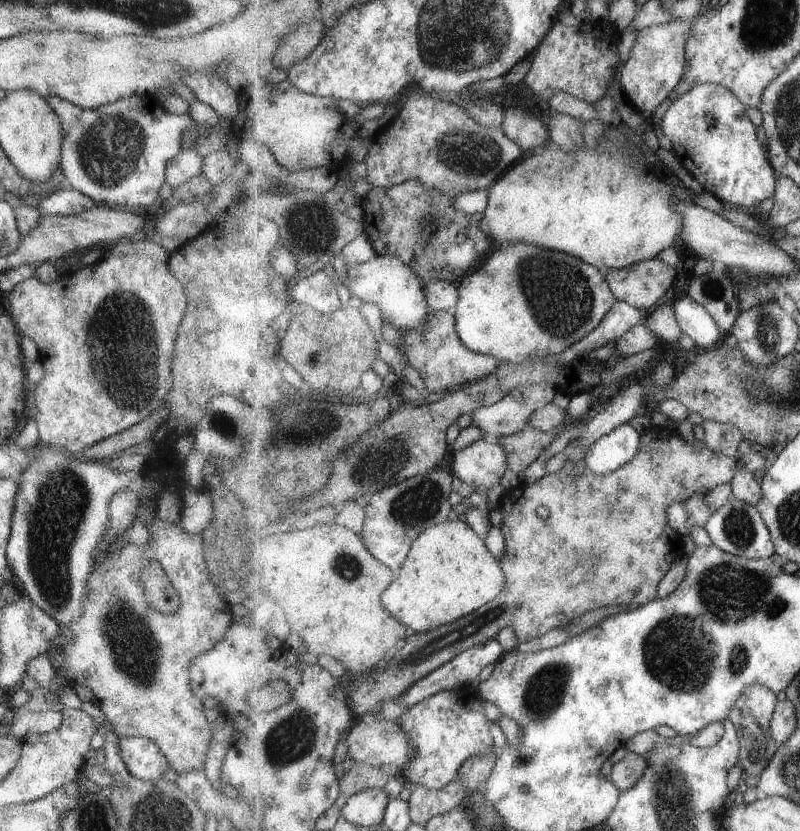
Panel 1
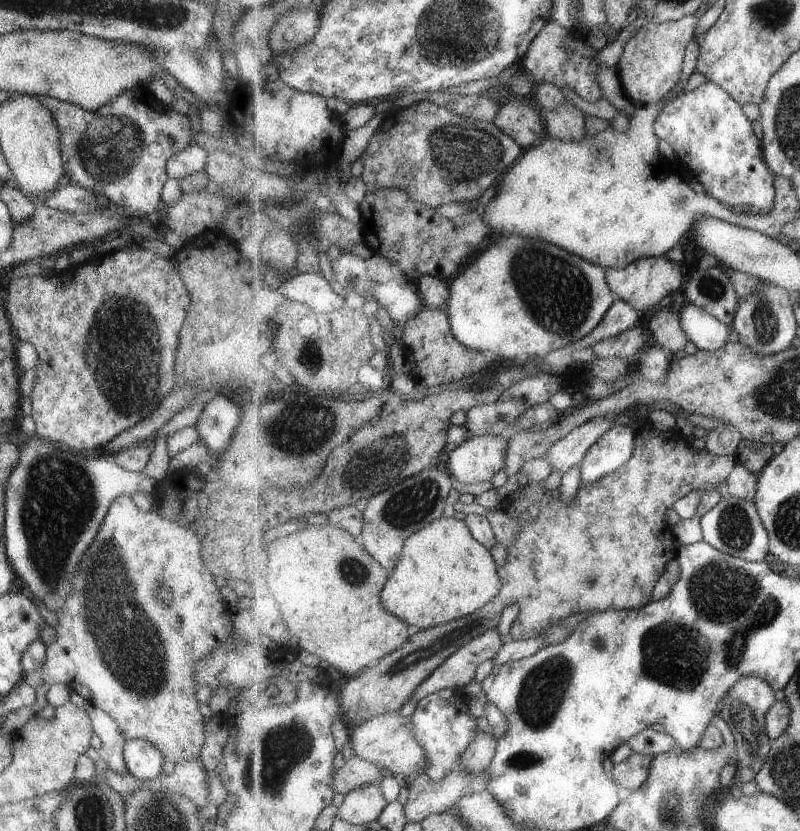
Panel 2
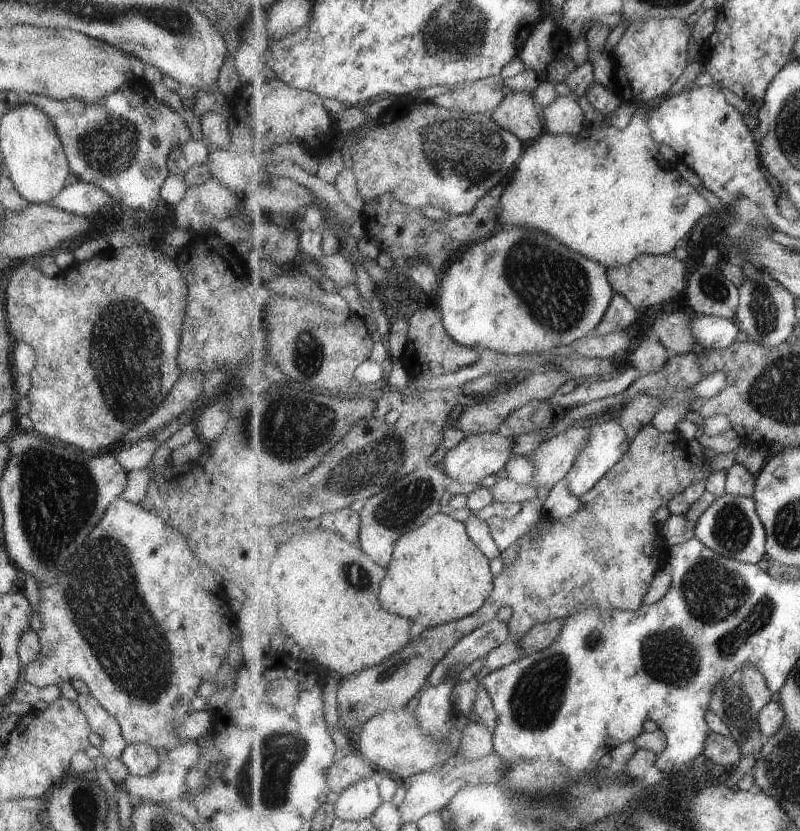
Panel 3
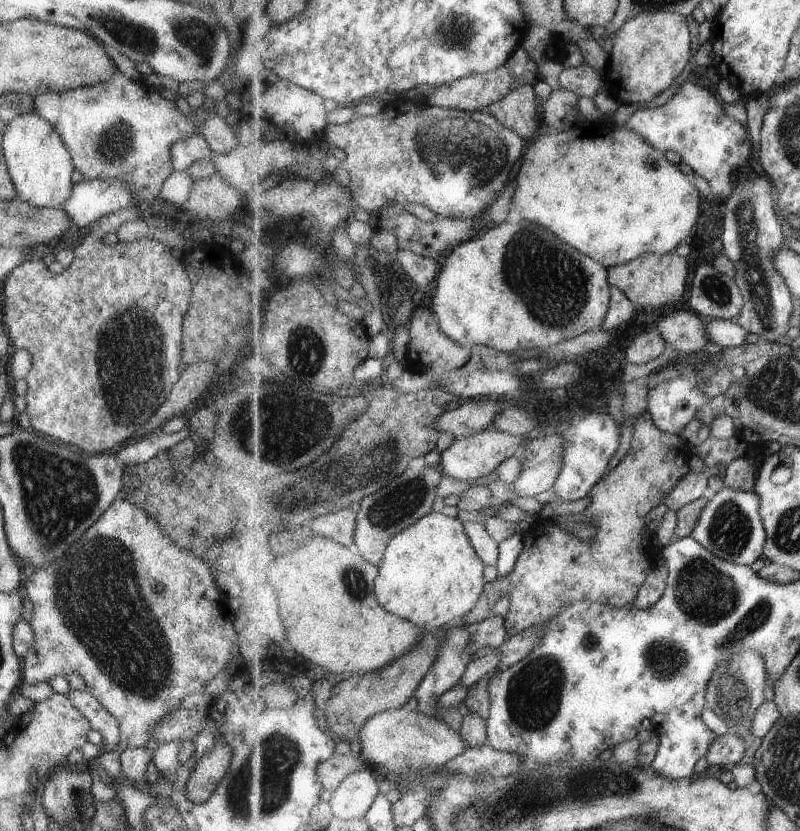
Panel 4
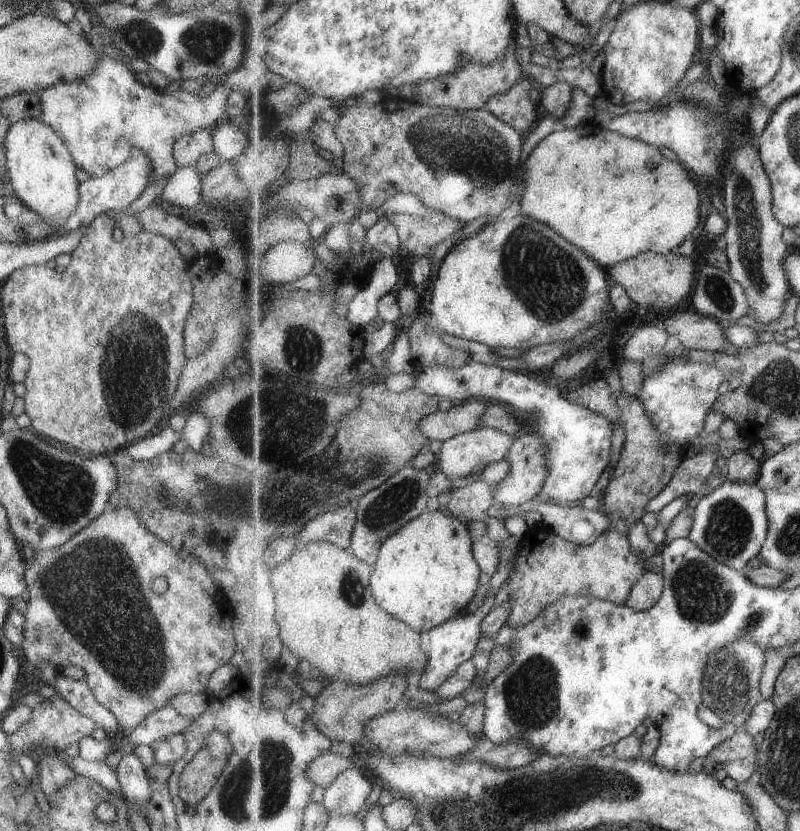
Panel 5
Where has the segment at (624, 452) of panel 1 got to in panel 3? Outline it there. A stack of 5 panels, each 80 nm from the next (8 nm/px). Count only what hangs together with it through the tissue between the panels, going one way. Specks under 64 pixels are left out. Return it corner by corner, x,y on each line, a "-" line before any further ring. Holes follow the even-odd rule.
608,417
595,421
589,442
583,447
573,468
566,476
566,479
570,482
572,493
580,497
589,492
614,467
616,459
624,455
625,449
623,446
627,439
629,439
629,436
617,422
613,422

